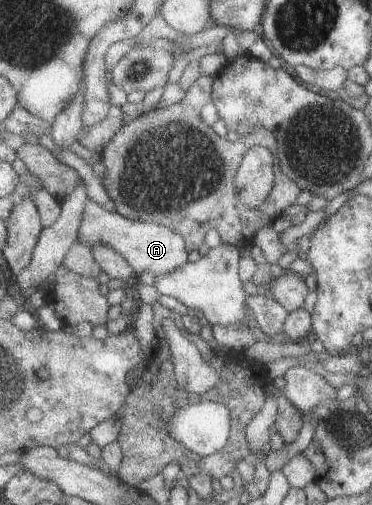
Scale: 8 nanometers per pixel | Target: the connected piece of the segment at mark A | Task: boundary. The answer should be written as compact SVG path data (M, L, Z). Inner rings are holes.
M92 200L86 204L78 240L91 247L97 244L111 246L129 262L137 276L142 272L156 277L165 276L173 274L175 270L181 270L181 266L188 264L188 246L181 234L153 222L125 218Z

